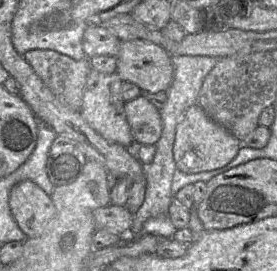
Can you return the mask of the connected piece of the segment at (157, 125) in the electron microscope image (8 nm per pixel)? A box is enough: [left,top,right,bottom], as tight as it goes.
[124,95,162,145]

